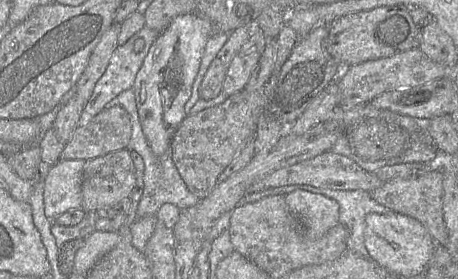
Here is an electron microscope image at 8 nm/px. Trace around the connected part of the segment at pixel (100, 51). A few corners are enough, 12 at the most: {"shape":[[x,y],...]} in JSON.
{"shape":[[121,24],[102,35],[76,84],[85,103],[104,74]]}

